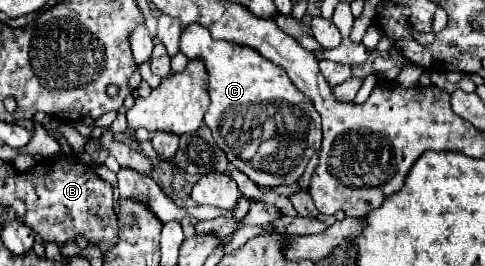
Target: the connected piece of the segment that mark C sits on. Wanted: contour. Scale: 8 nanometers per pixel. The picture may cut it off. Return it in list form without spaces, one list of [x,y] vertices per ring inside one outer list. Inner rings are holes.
[[[191,23],[181,33],[179,51],[187,59],[201,59],[209,75],[209,109],[205,113],[205,125],[213,131],[215,143],[227,153],[229,161],[243,171],[257,185],[291,185],[303,175],[309,159],[321,147],[321,117],[311,105],[311,101],[291,83],[285,69],[265,59],[261,53],[247,45],[237,45],[229,41],[217,41],[211,37],[207,27]]]

